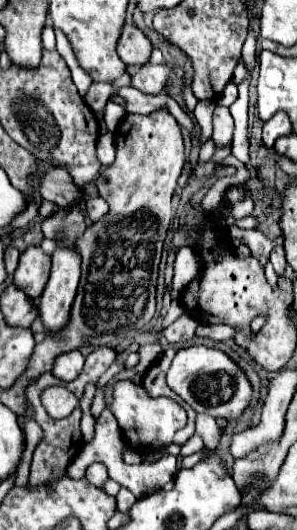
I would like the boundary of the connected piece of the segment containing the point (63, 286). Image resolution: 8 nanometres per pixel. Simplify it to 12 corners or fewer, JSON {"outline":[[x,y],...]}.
{"outline":[[52,253],[40,317],[48,331],[62,329],[80,281],[80,255]]}

